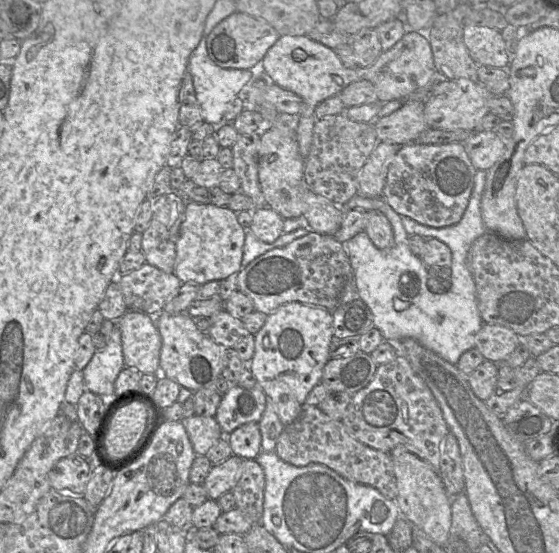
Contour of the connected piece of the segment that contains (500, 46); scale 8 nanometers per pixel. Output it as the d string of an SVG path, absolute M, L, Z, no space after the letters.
M463 26L464 43L479 66L508 69L508 55L500 31L486 26Z

